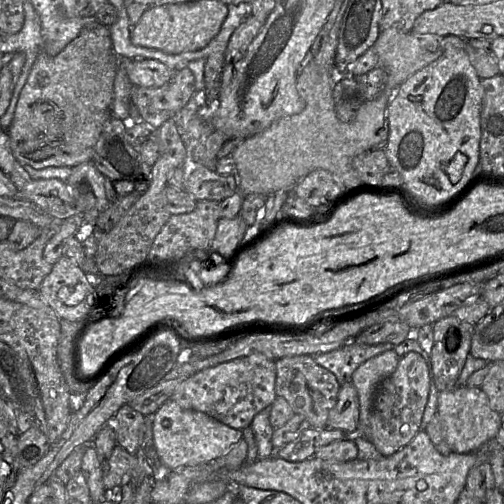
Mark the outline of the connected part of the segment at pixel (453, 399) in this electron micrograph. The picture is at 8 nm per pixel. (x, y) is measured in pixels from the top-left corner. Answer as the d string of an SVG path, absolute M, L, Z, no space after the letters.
M466 385L439 391L436 414L440 419L445 441L456 453L478 450L496 437L501 423L501 414L490 407L489 400L481 388Z

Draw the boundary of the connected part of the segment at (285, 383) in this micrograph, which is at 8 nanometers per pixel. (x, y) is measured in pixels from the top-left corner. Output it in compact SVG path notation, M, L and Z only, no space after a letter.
M300 355L275 360L275 395L284 398L294 414L304 416L308 428L327 428L328 415L336 405L339 388L340 384L335 376L316 364L311 356Z

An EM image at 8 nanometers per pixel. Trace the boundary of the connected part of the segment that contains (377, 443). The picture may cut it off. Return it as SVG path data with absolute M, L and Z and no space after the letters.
M409 352L399 359L395 371L376 389L368 419L367 440L387 457L406 446L420 430L420 423L429 393L429 372L422 356Z

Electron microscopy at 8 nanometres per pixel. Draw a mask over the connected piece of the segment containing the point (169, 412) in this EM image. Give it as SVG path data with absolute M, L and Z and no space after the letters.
M172 399L166 400L153 415L152 434L159 459L169 470L212 462L243 437L241 430L224 425L202 412L182 408Z

